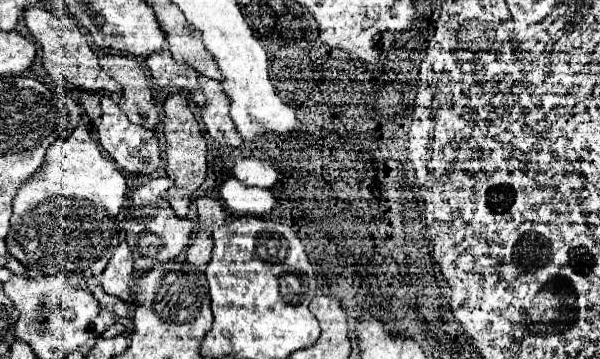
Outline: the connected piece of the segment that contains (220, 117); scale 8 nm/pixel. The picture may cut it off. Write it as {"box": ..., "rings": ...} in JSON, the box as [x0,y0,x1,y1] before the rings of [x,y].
{"box":[198,75,242,149],"rings":[[[200,75],[198,81],[208,101],[208,107],[202,109],[206,131],[220,145],[226,145],[232,149],[242,147],[242,137],[238,135],[234,121],[230,117],[230,97],[224,93],[222,83],[204,75]]]}

